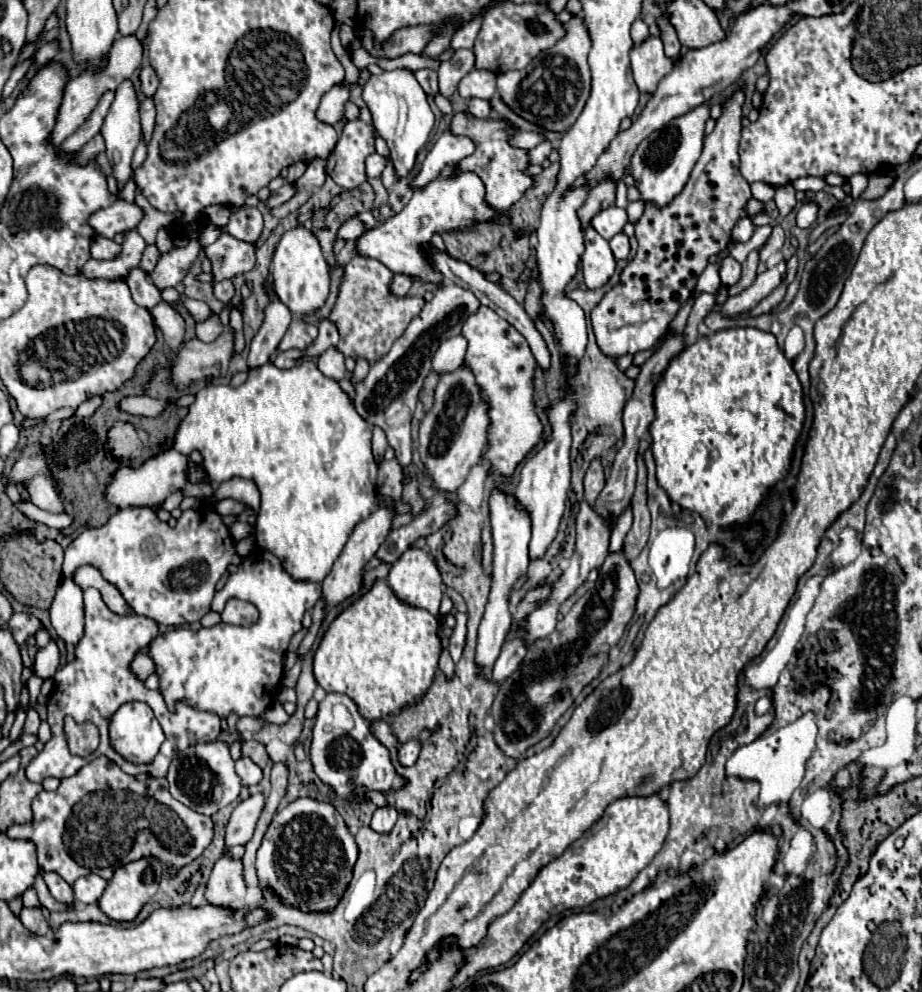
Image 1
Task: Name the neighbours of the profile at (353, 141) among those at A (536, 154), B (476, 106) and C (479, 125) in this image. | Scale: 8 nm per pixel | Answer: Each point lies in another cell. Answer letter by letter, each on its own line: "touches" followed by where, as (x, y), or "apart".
A: apart
B: apart
C: apart

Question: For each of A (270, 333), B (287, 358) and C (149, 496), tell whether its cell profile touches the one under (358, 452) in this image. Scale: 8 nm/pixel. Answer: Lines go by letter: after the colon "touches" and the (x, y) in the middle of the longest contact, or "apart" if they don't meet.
A: touches (259, 366)
B: touches (284, 368)
C: touches (179, 452)

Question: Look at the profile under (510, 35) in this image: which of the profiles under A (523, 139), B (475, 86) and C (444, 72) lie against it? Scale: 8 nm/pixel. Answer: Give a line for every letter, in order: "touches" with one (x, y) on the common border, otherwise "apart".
A: apart
B: touches (486, 70)
C: touches (474, 57)

